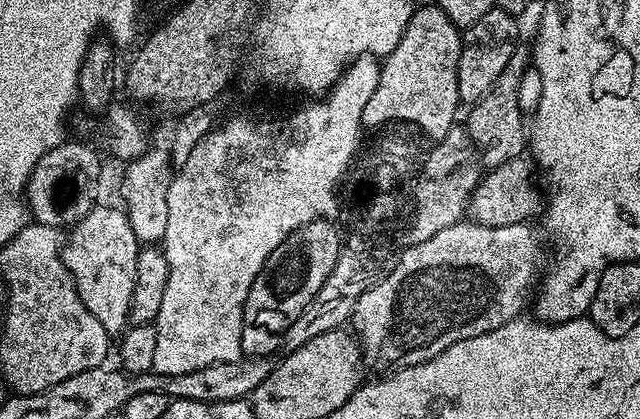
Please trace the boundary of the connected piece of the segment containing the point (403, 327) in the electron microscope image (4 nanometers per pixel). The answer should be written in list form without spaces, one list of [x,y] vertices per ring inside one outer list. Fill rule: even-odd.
[[[460,221],[434,234],[429,241],[405,248],[396,267],[376,278],[371,287],[361,293],[351,314],[349,323],[355,326],[354,334],[361,340],[364,364],[370,370],[372,367],[379,371],[375,373],[398,371],[401,367],[437,357],[437,353],[465,337],[477,337],[481,333],[501,329],[501,325],[520,318],[544,266],[540,232],[536,231],[527,223],[490,227]]]

